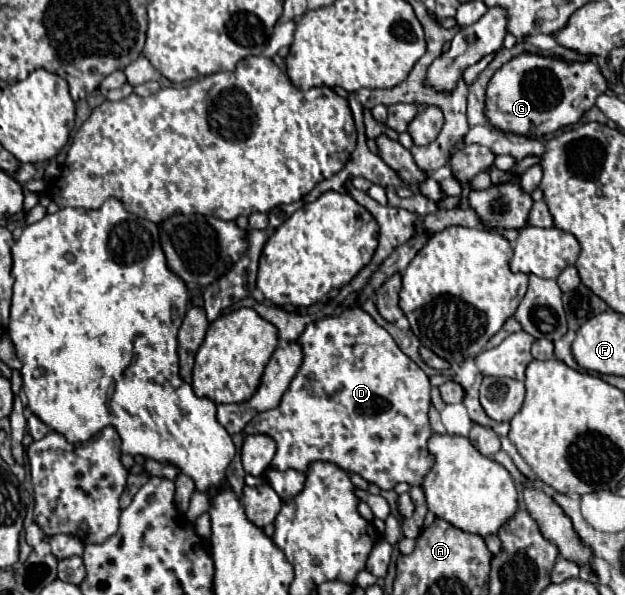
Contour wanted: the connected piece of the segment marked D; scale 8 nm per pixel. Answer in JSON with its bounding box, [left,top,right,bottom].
[245,293,435,489]

